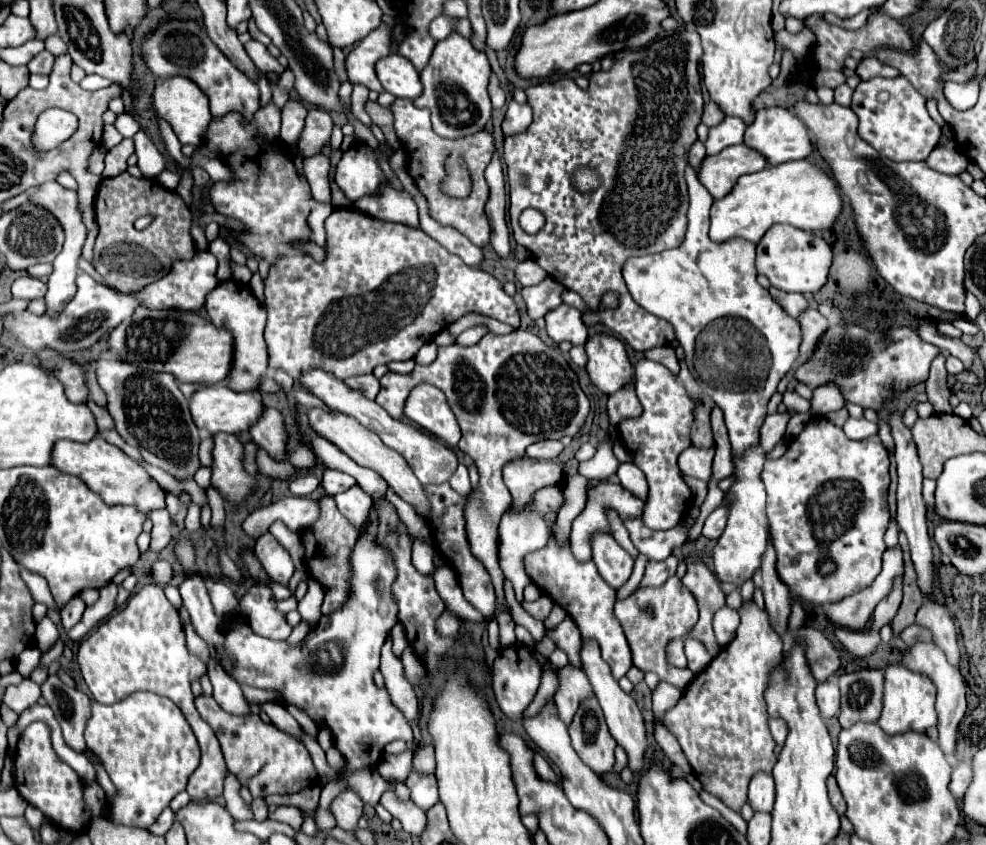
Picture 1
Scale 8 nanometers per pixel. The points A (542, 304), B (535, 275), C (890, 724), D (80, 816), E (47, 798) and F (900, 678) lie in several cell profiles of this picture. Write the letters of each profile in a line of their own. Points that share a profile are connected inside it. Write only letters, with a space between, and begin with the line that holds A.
A
B
C F
D E

